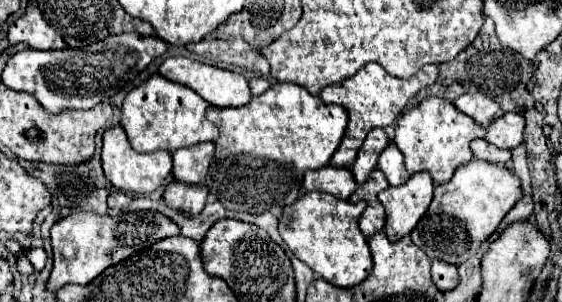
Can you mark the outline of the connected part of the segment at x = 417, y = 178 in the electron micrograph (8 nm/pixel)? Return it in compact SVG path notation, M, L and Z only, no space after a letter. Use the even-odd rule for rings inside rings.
M428 172L412 174L410 180L396 188L386 188L378 200L386 208L386 236L396 242L408 236L432 202L434 182Z

